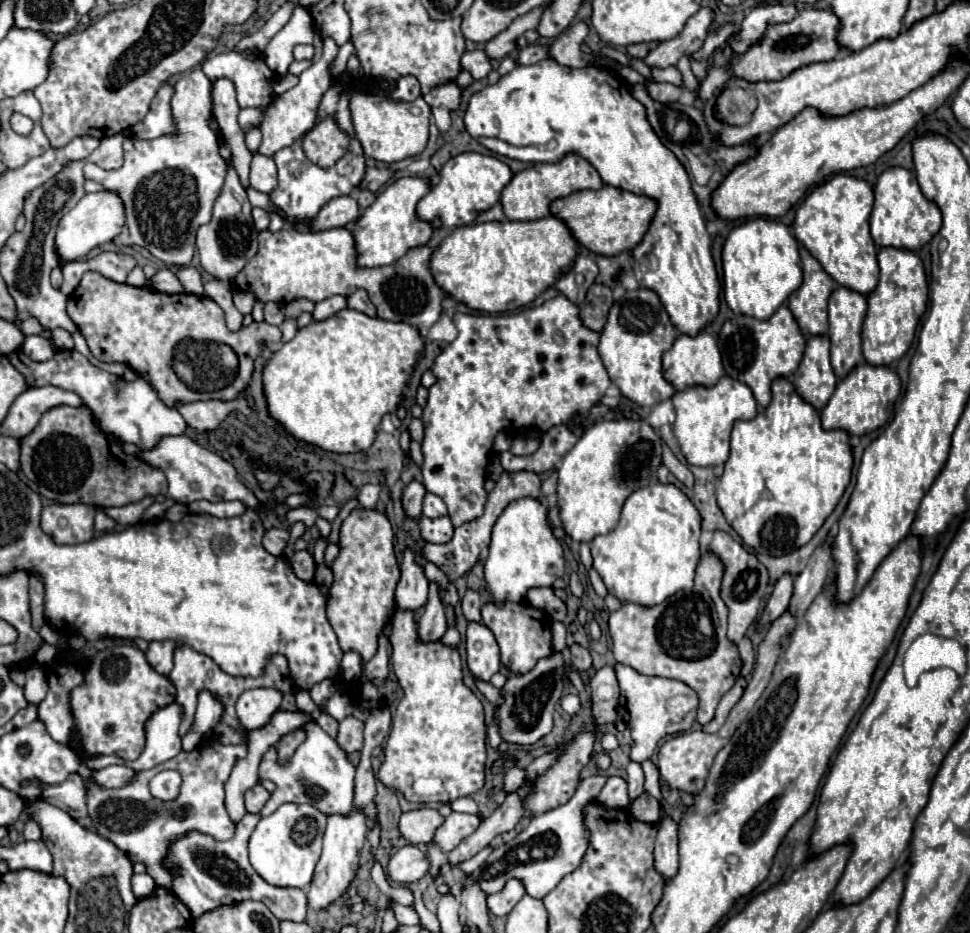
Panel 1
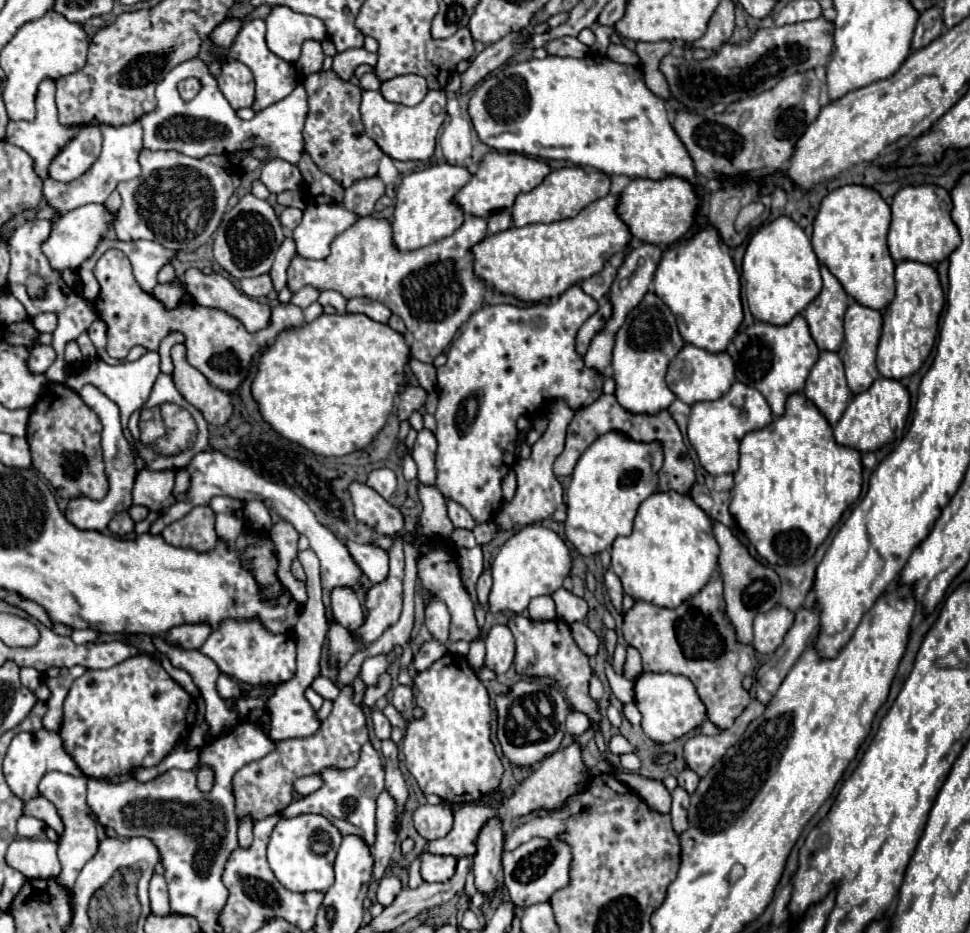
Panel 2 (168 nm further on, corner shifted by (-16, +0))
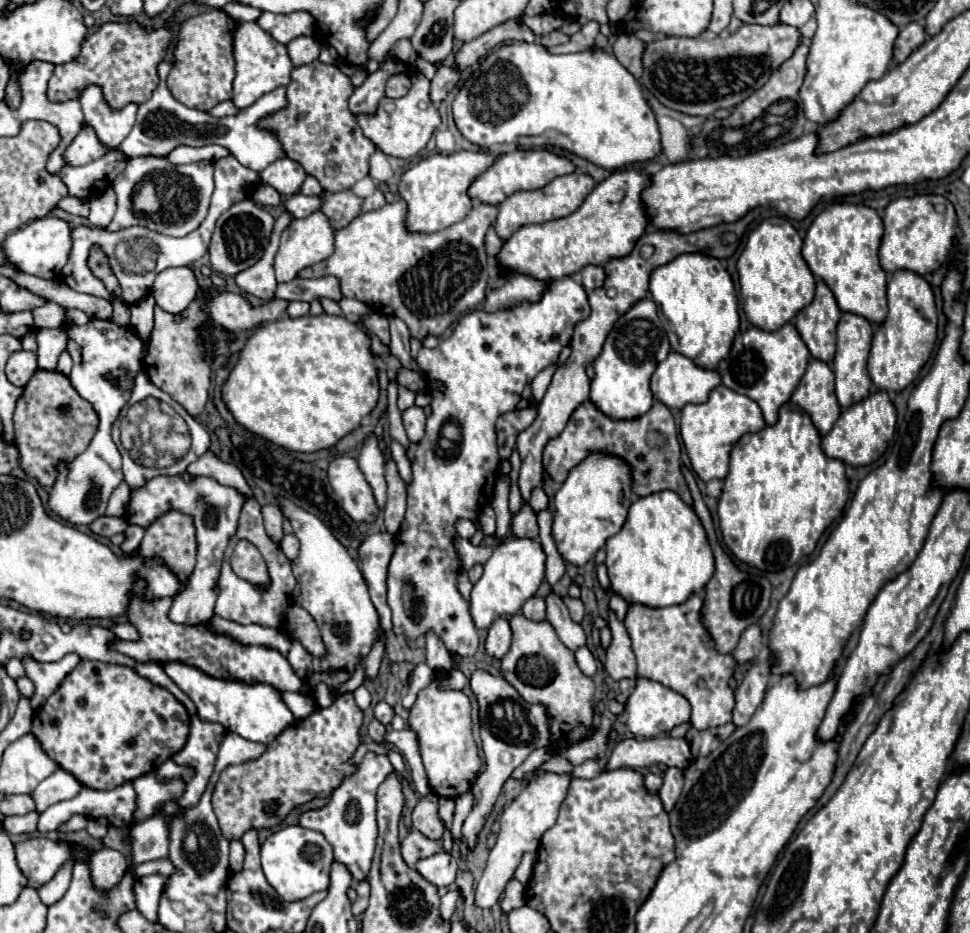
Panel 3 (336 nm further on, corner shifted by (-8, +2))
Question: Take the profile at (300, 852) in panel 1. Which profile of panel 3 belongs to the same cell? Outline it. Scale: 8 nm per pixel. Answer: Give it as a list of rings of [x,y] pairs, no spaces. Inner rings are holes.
[[[286,826],[266,838],[262,844],[262,870],[268,884],[286,900],[302,900],[312,892],[326,890],[330,884],[330,864],[334,860],[332,846],[324,834],[302,826]]]

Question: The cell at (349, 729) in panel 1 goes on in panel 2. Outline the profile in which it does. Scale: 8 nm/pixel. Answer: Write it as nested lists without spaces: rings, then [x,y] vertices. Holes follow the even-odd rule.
[[[380,710],[372,712],[372,724],[374,724],[374,732],[376,732],[376,736],[380,740],[390,738],[390,722],[388,722],[388,718]]]

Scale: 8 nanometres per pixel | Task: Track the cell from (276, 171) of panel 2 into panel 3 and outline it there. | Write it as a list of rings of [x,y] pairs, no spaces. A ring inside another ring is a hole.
[[[280,158],[280,160],[272,162],[266,170],[260,172],[260,180],[264,184],[270,184],[284,196],[296,194],[302,186],[304,178],[306,178],[304,168],[290,158]]]

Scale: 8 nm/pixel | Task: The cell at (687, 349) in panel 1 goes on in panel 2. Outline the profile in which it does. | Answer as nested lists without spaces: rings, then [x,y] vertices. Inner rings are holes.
[[[686,344],[674,356],[674,360],[670,362],[668,372],[666,372],[666,386],[676,394],[678,400],[686,402],[688,406],[692,406],[694,402],[718,400],[724,392],[728,392],[732,382],[734,382],[734,364],[726,352],[712,356],[710,352],[704,352],[700,348],[692,348],[690,344]]]

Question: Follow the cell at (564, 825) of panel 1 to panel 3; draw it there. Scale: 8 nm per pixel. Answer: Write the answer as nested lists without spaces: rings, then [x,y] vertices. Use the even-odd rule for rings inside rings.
[[[528,852],[524,854],[524,858],[520,860],[520,866],[514,870],[514,878],[526,886],[528,878],[532,878],[532,866],[536,866],[536,852]]]

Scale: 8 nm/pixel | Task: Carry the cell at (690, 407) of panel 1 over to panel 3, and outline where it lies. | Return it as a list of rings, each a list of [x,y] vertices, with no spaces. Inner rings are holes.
[[[718,386],[710,392],[708,402],[704,404],[688,404],[682,408],[682,420],[680,420],[680,436],[686,446],[688,458],[692,462],[694,472],[704,480],[712,478],[724,478],[728,474],[728,454],[734,446],[734,442],[746,434],[756,432],[766,426],[760,406],[744,396],[736,394],[734,390],[728,390],[728,386]]]

